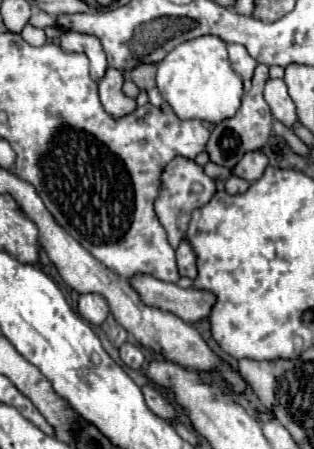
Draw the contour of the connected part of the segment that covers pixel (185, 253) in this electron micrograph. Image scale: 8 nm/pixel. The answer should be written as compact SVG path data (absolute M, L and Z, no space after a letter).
M182 240L178 250L176 250L176 262L178 262L180 276L196 278L196 254L186 240Z

